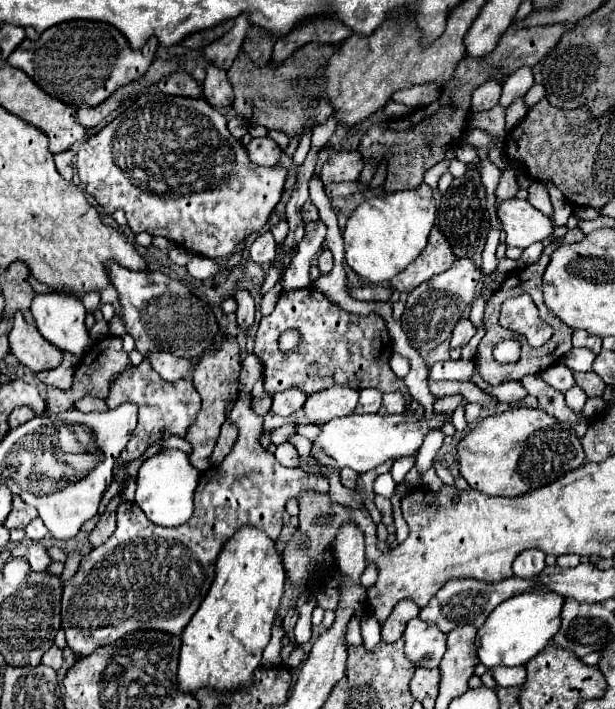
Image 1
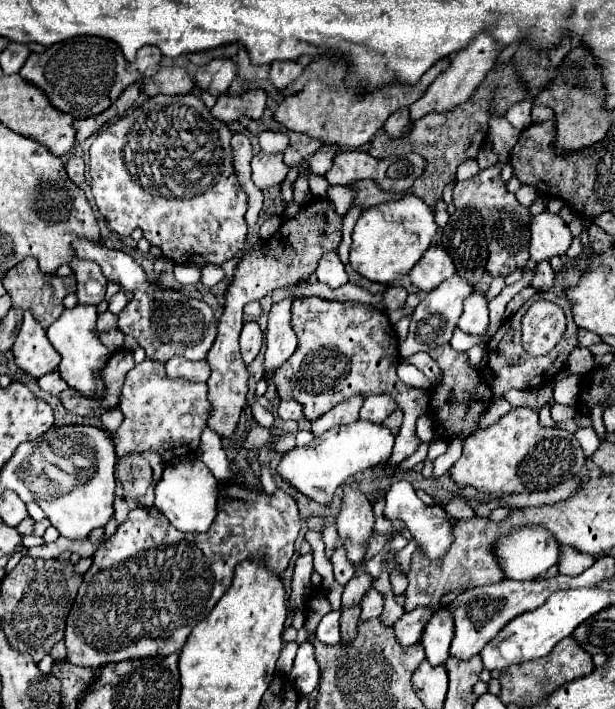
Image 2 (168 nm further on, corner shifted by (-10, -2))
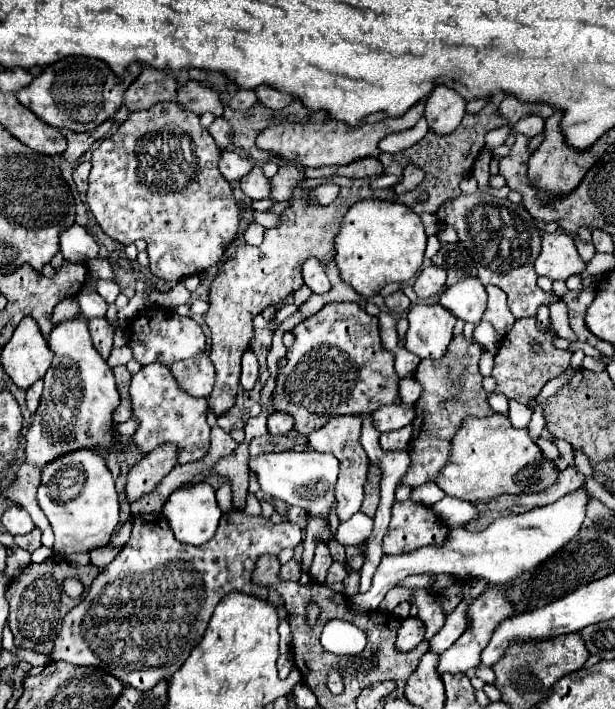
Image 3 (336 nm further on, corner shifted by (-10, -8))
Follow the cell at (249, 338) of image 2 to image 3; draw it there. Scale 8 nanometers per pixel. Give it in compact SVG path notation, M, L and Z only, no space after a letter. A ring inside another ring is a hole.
M249 349L245 355L243 355L243 369L241 369L241 389L243 391L251 391L257 383L257 377L259 377L259 363L257 363L257 357L255 353Z

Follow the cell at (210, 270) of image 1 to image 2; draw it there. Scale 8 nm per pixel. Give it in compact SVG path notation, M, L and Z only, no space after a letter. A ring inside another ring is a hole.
M175 265L175 279L181 285L195 285L201 281L201 269L197 265Z

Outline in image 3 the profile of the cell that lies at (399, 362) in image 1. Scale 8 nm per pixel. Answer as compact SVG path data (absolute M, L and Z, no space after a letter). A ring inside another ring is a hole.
M405 377L399 383L399 397L403 405L413 405L421 395L421 385L413 377Z

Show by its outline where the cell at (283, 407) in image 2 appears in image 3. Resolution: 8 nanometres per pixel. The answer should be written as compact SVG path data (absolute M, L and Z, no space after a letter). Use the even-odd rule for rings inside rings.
M271 413L269 421L267 421L267 431L271 435L287 435L293 429L293 417L287 413Z

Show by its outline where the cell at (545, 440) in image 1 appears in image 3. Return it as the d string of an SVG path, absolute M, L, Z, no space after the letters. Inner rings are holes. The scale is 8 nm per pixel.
M491 415L485 419L467 417L455 439L451 439L451 455L439 471L435 483L449 497L463 501L487 501L501 493L537 493L555 483L555 463L547 461L541 449L531 441L527 429L515 429L507 415ZM549 469L549 473L547 473Z

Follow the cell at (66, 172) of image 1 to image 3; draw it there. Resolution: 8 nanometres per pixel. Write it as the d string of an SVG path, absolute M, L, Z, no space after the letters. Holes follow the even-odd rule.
M83 161L83 163L73 171L73 181L75 181L79 193L85 193L85 191L87 191L89 171L91 171L91 163L89 163L89 161Z

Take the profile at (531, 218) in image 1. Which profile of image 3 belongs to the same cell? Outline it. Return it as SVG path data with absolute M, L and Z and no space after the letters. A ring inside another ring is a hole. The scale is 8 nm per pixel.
M563 231L543 233L541 255L535 261L537 275L549 277L551 281L567 281L571 275L581 275L587 263L579 257L573 237Z

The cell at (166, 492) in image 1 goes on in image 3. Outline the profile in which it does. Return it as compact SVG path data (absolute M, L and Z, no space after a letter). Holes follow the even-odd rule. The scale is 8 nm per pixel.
M201 481L197 485L191 485L191 487L179 487L171 493L171 497L165 501L163 505L163 515L167 517L173 533L175 533L175 539L179 543L185 543L185 545L203 545L207 543L215 531L217 531L217 525L219 525L219 519L221 519L221 509L215 501L215 491L209 483Z

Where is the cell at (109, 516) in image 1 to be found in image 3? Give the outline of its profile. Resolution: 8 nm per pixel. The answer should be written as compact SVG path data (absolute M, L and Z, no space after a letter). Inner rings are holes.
M163 443L163 447L157 447L151 451L127 477L127 499L135 501L143 493L155 489L159 481L175 467L177 461L177 447L173 443Z

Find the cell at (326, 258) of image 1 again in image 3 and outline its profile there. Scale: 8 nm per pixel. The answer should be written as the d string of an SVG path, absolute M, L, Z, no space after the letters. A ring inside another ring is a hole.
M307 259L305 261L305 265L303 265L303 281L315 295L323 295L323 293L327 293L331 289L329 277L325 275L325 269L317 259Z

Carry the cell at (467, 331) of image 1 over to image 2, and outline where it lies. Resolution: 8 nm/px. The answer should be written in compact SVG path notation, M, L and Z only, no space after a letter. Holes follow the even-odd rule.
M473 291L471 297L465 301L465 311L457 323L457 327L469 335L483 335L487 331L489 323L489 309L487 309L487 299Z

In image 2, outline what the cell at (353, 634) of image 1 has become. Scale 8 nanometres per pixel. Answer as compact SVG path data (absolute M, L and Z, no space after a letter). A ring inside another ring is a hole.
M369 591L367 593L367 599L363 599L363 605L361 605L361 619L369 621L369 619L375 619L379 617L383 611L383 597L379 591Z

